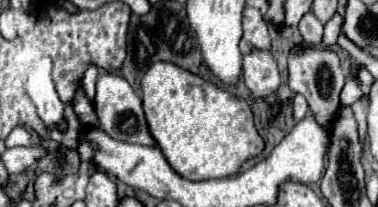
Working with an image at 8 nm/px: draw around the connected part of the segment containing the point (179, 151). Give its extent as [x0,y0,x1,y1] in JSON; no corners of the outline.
[141,62,265,180]

